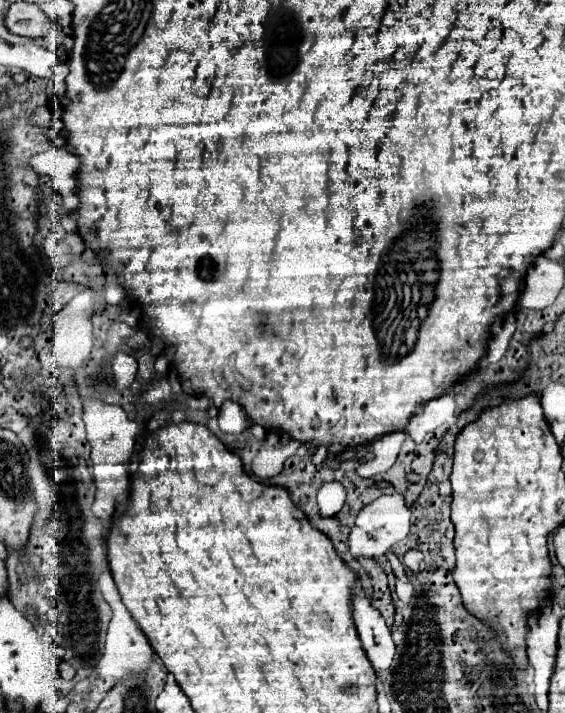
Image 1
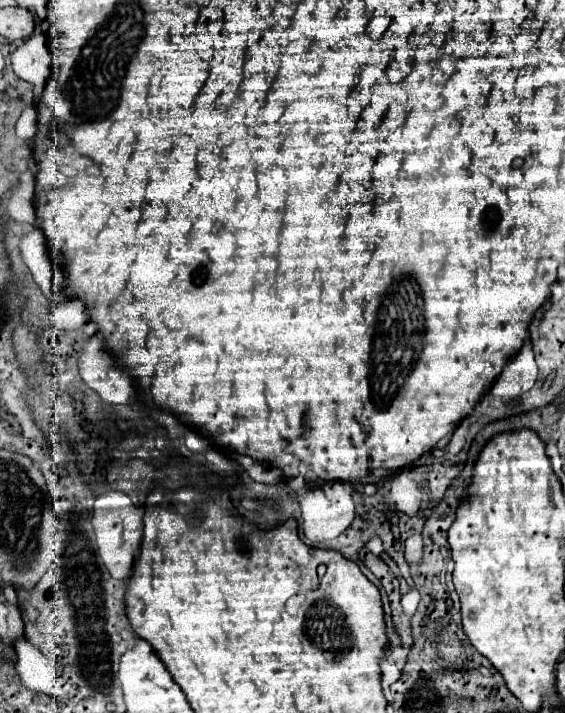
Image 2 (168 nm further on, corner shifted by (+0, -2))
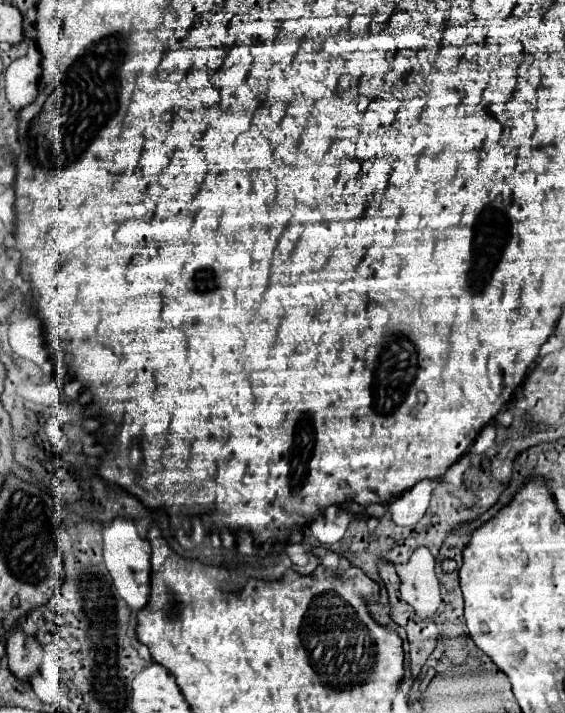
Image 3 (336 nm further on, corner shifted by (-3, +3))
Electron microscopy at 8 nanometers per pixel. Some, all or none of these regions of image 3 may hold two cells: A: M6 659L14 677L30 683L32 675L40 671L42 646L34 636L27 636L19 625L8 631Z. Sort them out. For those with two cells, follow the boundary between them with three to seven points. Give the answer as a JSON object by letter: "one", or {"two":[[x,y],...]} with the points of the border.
{"A":"one"}

